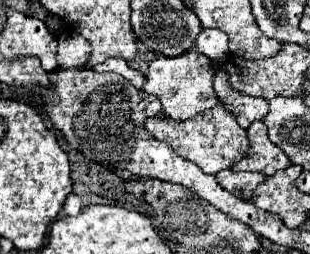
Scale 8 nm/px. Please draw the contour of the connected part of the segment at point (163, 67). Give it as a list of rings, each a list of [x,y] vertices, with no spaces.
[[[184,51],[182,55],[176,57],[166,57],[166,55],[156,55],[156,59],[150,63],[148,73],[146,73],[146,83],[144,91],[150,95],[156,95],[162,103],[162,109],[168,117],[172,119],[190,119],[198,111],[214,107],[216,93],[214,93],[214,71],[210,65],[206,65],[204,55],[194,55],[194,51]]]

